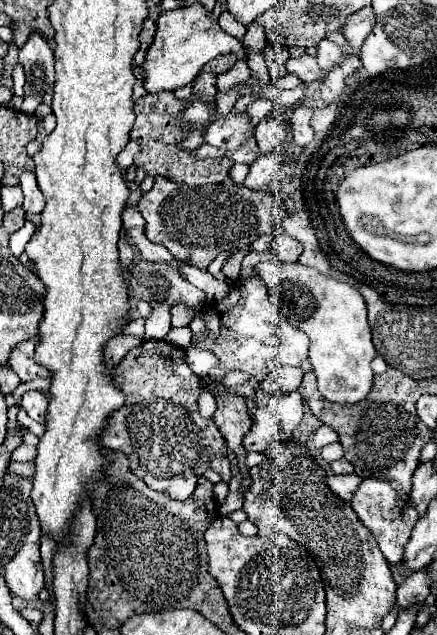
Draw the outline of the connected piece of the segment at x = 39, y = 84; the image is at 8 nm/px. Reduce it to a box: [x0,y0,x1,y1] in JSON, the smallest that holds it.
[20,29,56,113]

